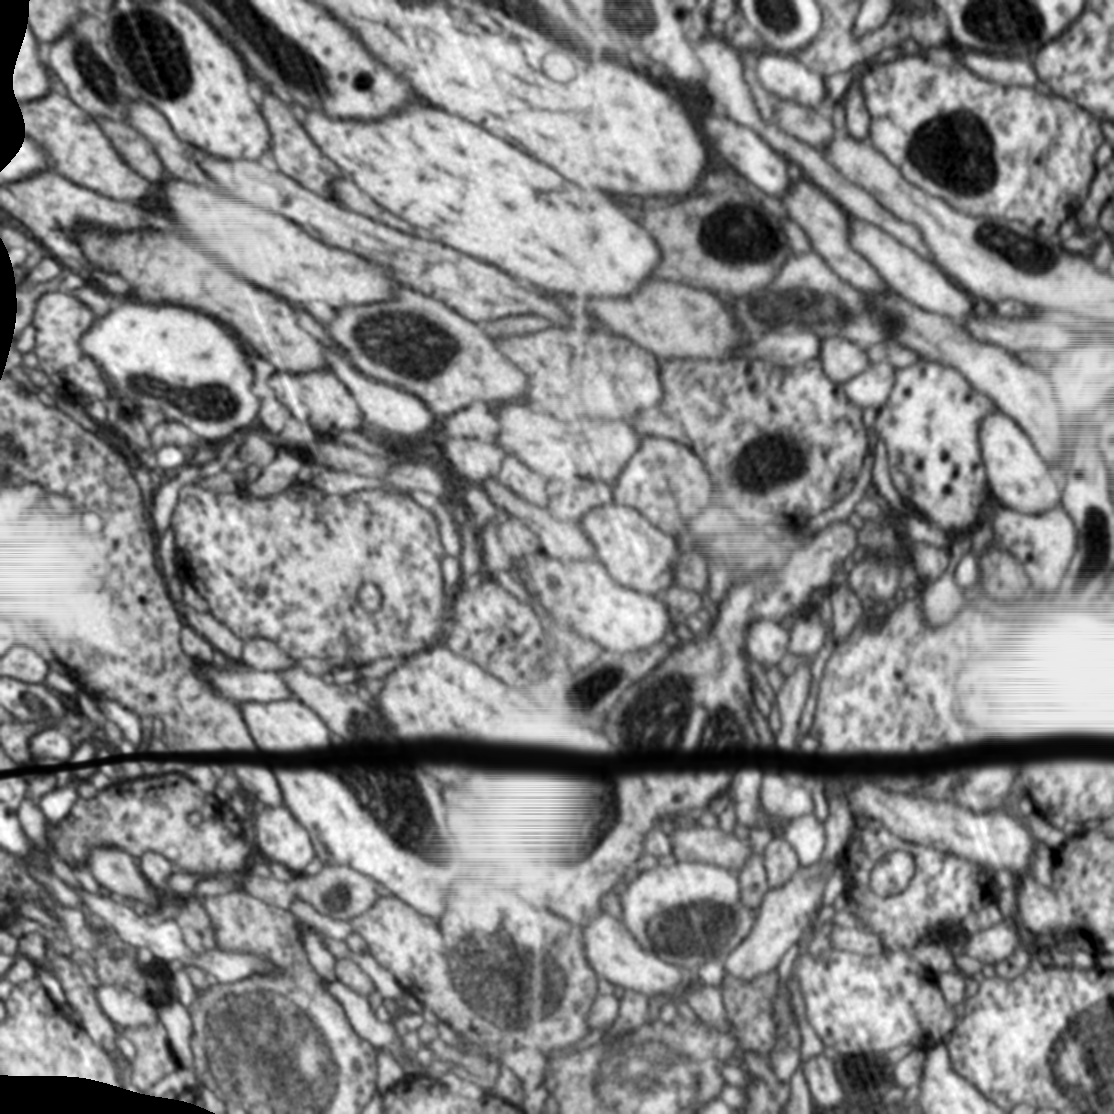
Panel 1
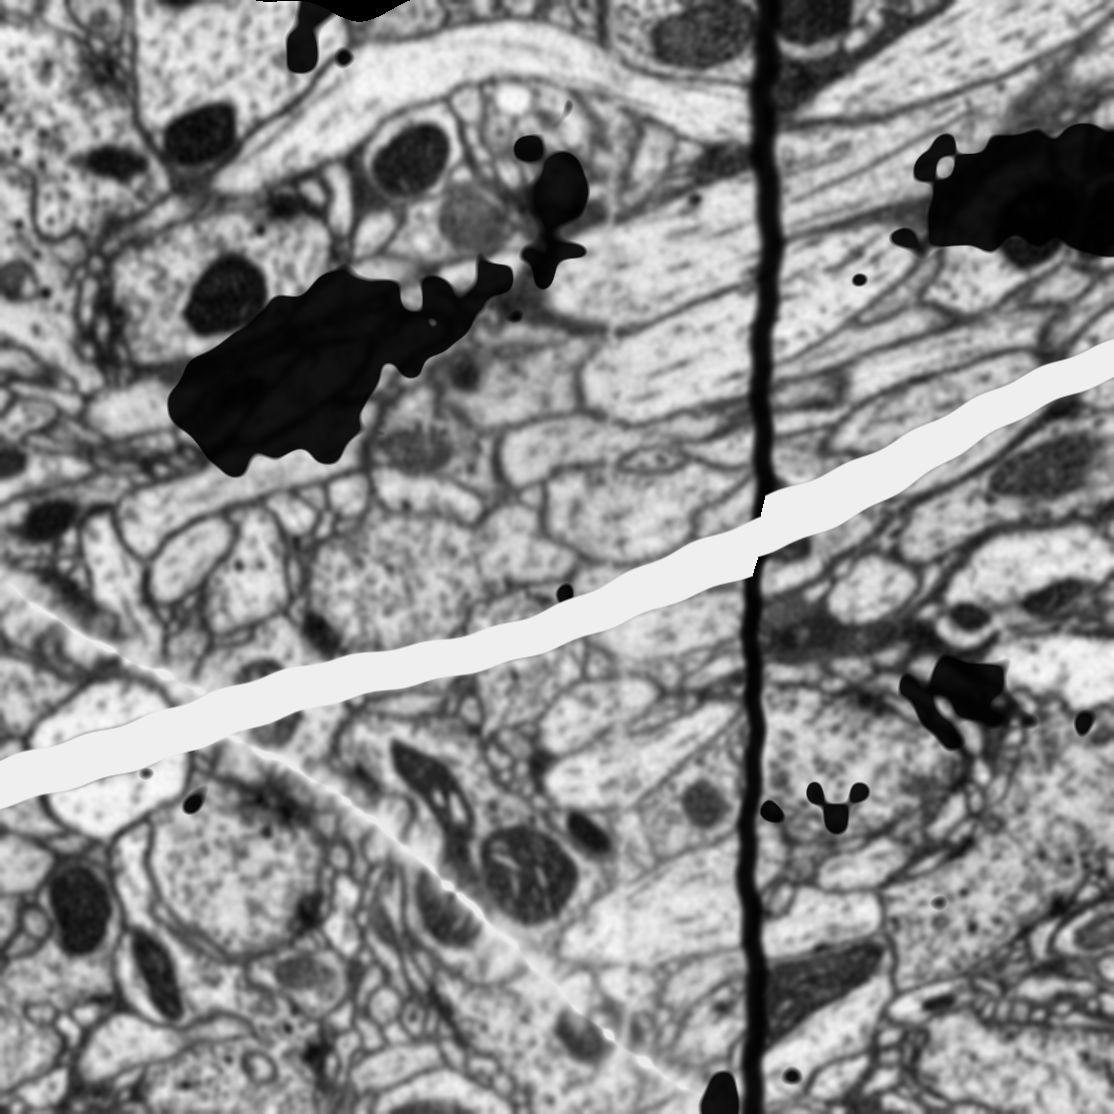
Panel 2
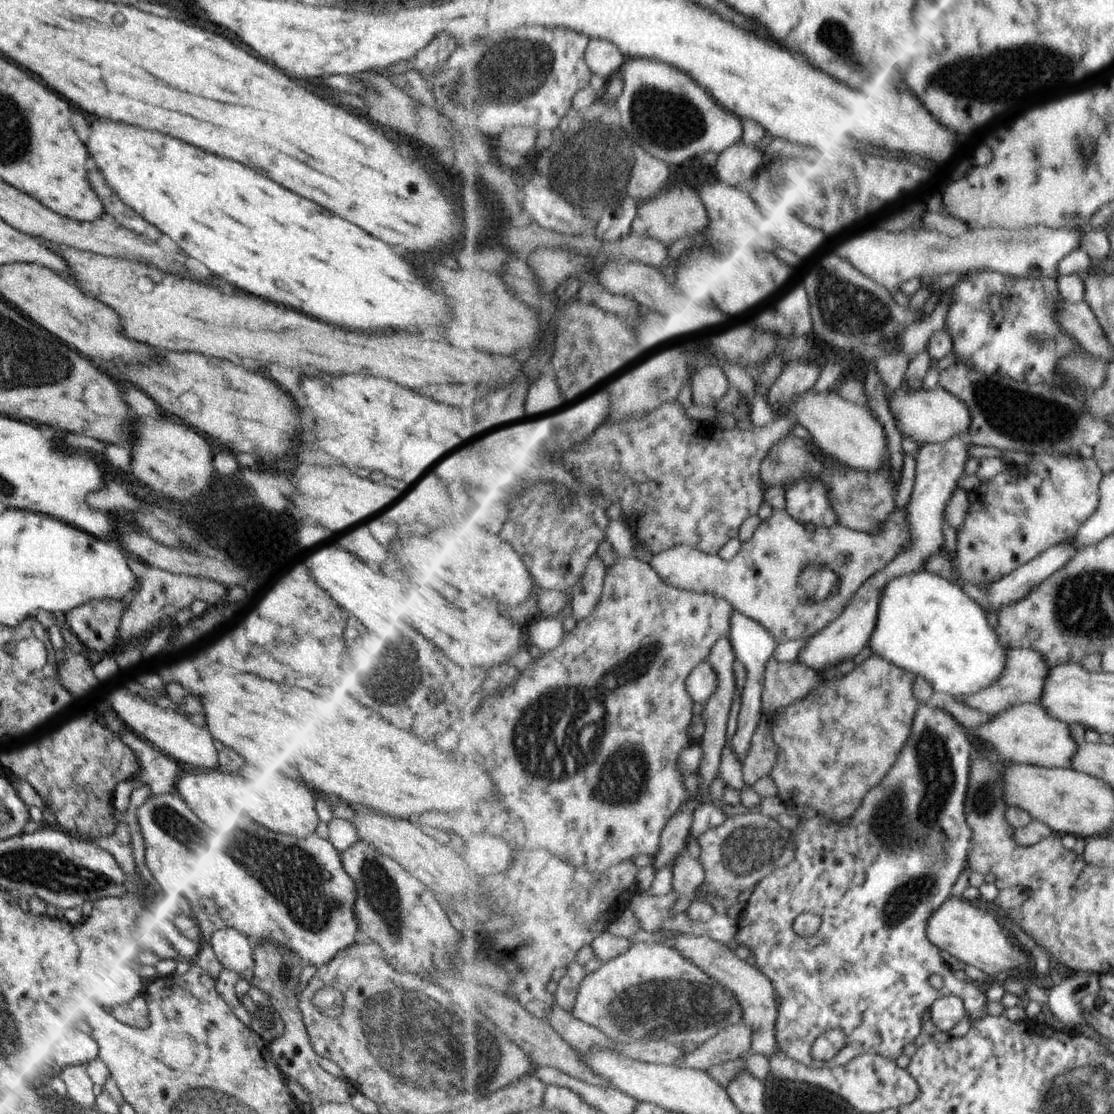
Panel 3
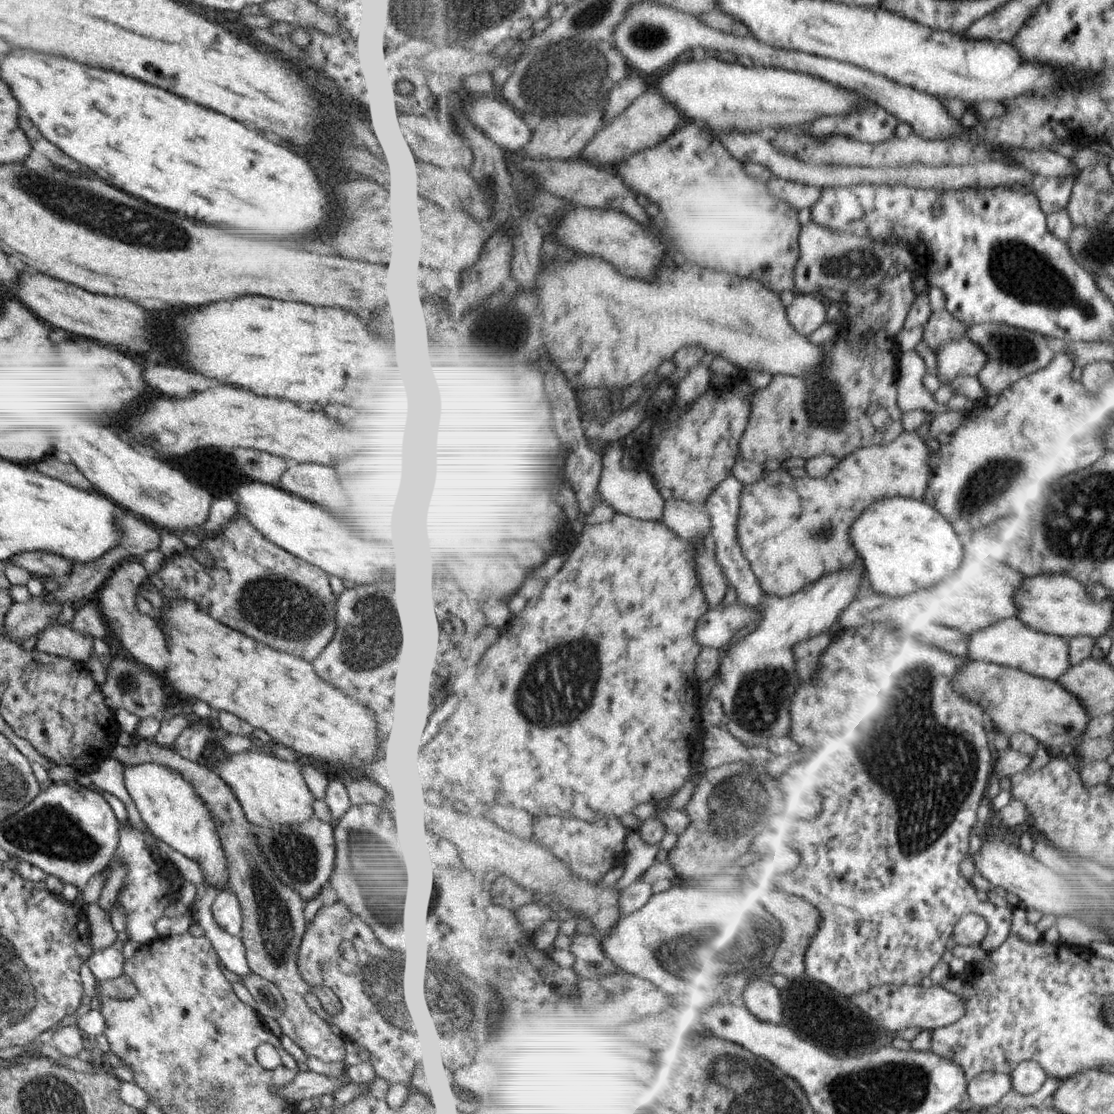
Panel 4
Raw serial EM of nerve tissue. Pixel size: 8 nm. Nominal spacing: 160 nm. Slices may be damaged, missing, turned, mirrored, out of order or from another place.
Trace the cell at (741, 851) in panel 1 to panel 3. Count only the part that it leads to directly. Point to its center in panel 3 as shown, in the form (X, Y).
(758, 994)

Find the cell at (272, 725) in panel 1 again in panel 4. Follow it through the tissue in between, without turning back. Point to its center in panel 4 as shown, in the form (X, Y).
(273, 793)

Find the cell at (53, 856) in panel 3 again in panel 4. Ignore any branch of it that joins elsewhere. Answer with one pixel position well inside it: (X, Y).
(73, 833)

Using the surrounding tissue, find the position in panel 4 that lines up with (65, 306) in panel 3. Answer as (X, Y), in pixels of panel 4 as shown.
(11, 254)

